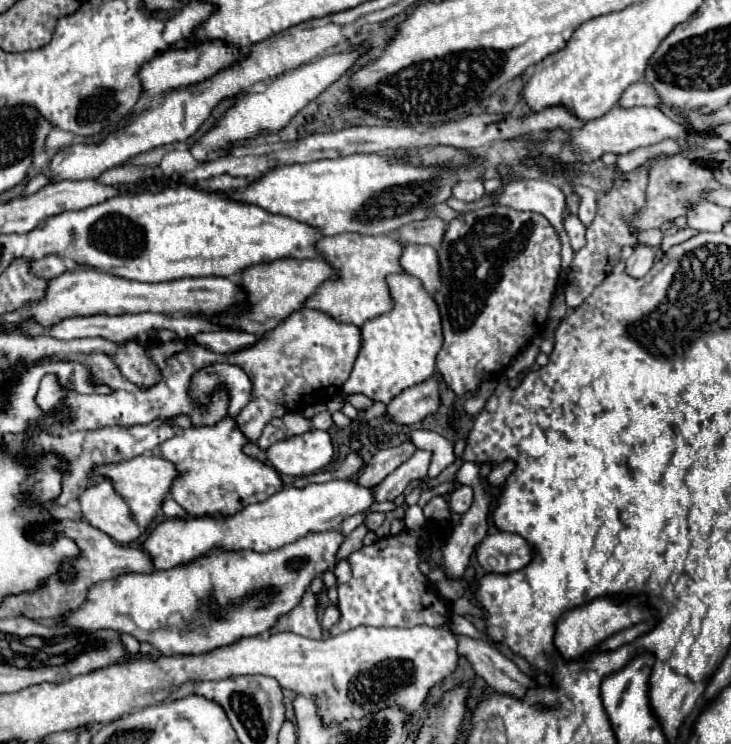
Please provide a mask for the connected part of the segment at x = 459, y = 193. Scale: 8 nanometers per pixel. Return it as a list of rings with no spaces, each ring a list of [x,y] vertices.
[[[480,180],[460,182],[454,186],[454,196],[462,202],[476,202],[484,196],[484,184]]]

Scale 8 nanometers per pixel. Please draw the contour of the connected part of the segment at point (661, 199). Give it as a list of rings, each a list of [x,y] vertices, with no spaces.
[[[654,156],[648,158],[644,166],[650,166],[648,170],[648,186],[646,186],[646,206],[630,218],[630,228],[636,232],[648,230],[648,228],[658,228],[666,220],[674,220],[678,216],[684,216],[688,212],[688,206],[694,198],[700,194],[708,192],[714,186],[714,176],[712,176],[712,160],[702,158],[702,160],[686,160],[682,156]]]

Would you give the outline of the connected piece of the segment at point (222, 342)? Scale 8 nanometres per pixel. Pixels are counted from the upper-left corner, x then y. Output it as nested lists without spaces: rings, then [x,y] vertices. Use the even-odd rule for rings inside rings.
[[[226,330],[226,332],[202,332],[196,334],[194,340],[204,346],[206,350],[212,350],[216,354],[234,354],[238,350],[250,348],[258,342],[254,334],[242,332],[242,330]]]

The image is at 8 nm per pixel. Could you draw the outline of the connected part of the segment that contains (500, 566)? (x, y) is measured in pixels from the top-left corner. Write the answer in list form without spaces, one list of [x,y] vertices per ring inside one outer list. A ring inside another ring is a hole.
[[[498,532],[480,542],[476,556],[486,572],[508,574],[528,566],[534,558],[534,548],[520,534]]]

